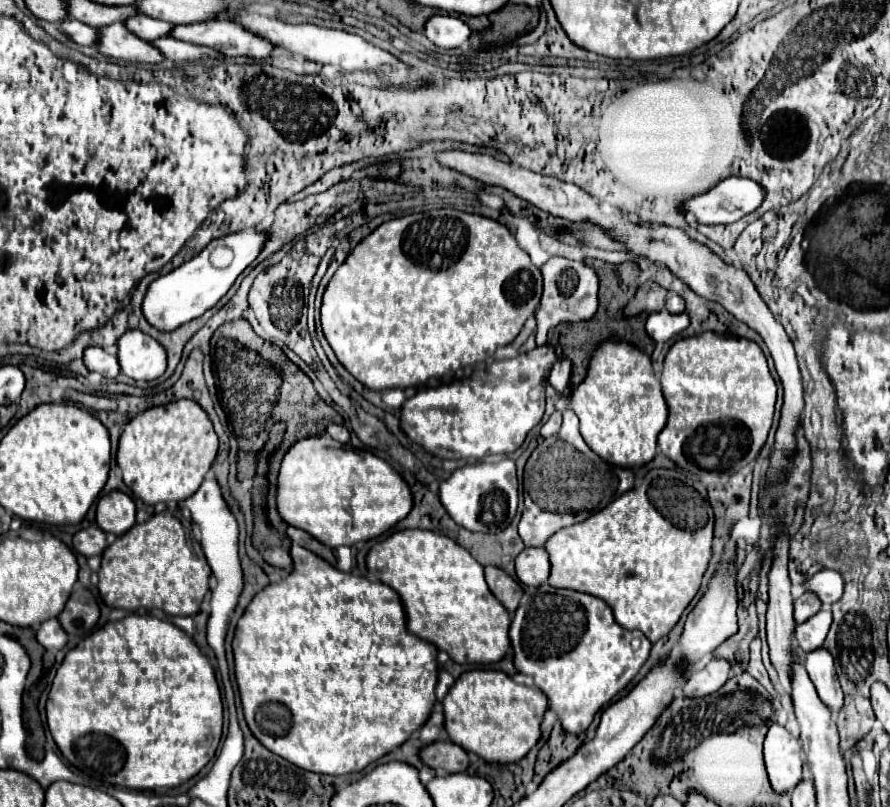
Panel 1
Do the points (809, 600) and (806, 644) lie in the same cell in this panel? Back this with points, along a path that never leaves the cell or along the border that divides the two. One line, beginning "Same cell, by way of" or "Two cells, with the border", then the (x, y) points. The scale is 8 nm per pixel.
Two cells, with the border (796, 623), (806, 622), (824, 607)

